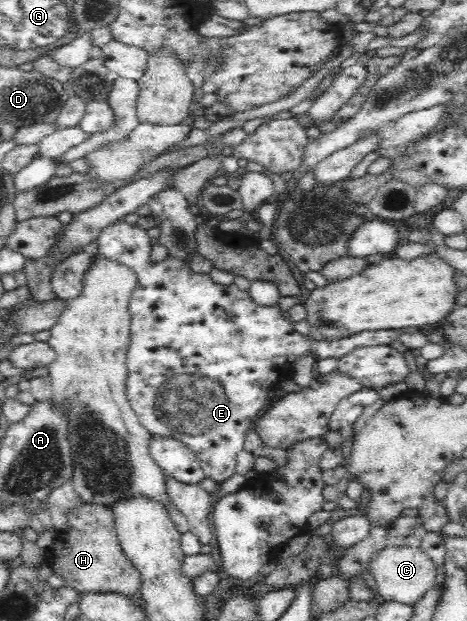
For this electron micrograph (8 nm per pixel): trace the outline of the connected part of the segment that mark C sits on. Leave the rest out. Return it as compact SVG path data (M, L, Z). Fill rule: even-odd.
M387 546L371 555L369 573L377 584L376 594L384 602L398 602L405 605L415 605L425 593L428 593L435 583L437 568L429 556L422 550L411 547Z

